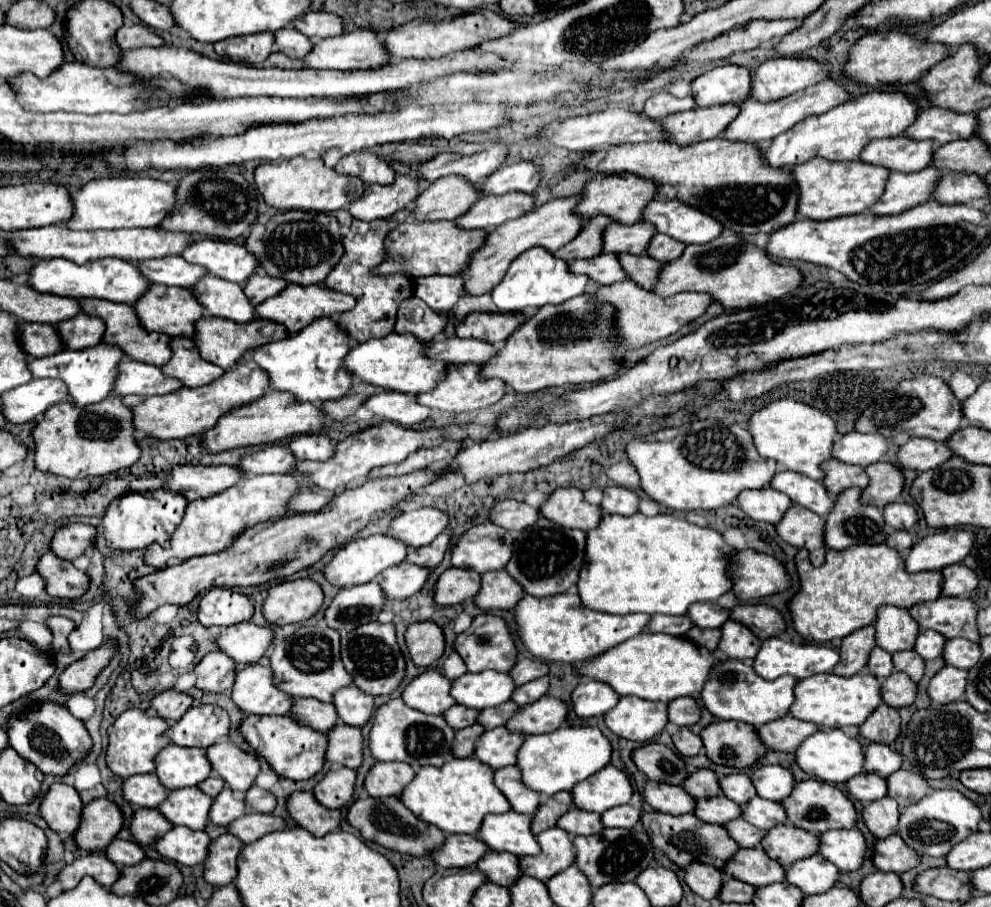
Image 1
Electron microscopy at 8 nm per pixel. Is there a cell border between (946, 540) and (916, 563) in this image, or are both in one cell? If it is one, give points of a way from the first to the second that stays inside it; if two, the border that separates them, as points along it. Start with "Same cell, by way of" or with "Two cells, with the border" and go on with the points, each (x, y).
Same cell, by way of (929, 553)

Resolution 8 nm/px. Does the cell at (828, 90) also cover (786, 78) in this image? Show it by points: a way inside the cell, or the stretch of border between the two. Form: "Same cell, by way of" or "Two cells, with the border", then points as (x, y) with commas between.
Two cells, with the border (746, 100), (763, 103), (785, 100), (785, 97), (790, 97), (793, 93), (801, 92), (803, 89), (816, 85), (818, 82), (828, 78)

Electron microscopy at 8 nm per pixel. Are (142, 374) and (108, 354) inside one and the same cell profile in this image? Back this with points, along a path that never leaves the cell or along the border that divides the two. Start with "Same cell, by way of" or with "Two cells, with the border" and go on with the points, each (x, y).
Two cells, with the border (113, 393), (113, 387), (114, 384), (116, 384), (118, 366), (120, 365), (120, 362), (124, 360), (126, 357)

